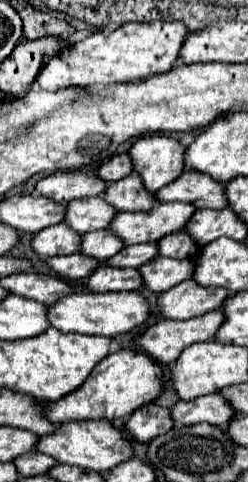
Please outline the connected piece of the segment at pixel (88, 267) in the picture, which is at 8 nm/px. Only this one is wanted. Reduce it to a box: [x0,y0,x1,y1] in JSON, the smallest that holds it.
[48,254,104,280]

